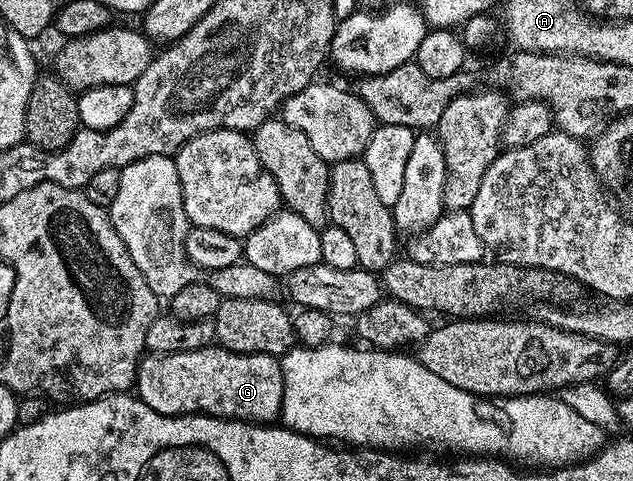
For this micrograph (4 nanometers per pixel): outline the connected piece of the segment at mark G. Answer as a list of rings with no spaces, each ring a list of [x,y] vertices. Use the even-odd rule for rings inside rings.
[[[218,344],[176,354],[148,353],[135,369],[134,393],[158,414],[208,414],[214,418],[235,418],[238,422],[271,424],[280,417],[283,377],[279,358],[269,354],[238,354]]]

